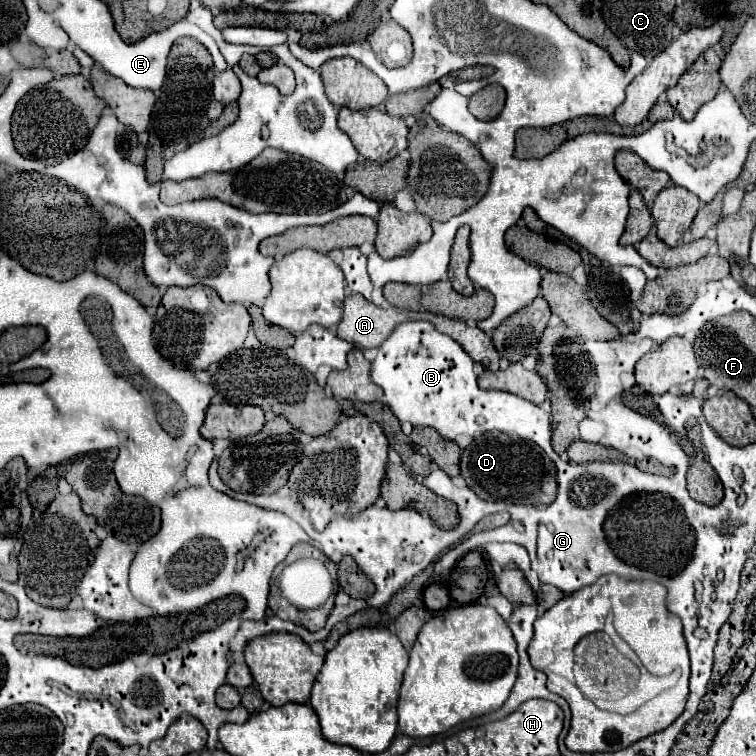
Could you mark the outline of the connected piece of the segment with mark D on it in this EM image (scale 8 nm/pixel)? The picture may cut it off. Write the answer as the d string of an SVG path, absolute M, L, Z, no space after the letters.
M483 434L461 452L461 476L483 500L515 504L549 504L557 494L555 466L537 444L513 442L503 434Z

